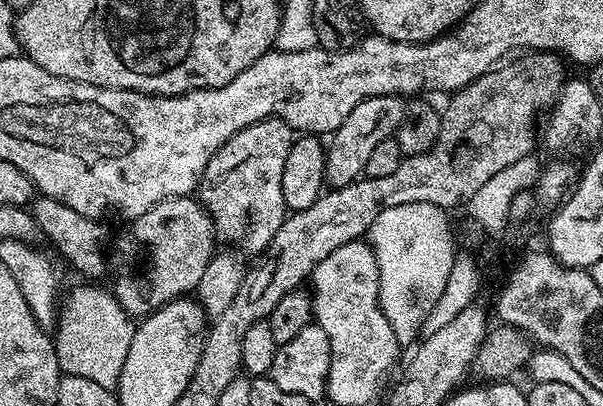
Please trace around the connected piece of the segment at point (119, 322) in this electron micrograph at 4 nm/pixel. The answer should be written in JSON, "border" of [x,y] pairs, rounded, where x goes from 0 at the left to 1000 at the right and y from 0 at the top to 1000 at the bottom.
{"border":[[[138,697],[116,722],[109,746],[106,739],[95,786],[90,852],[103,921],[141,929],[171,956],[189,961],[226,808],[192,729],[161,704]]]}

